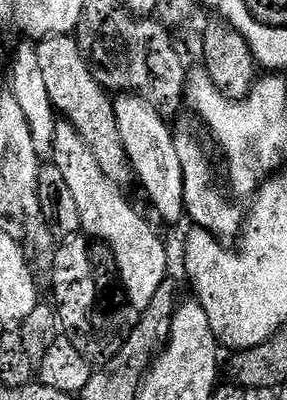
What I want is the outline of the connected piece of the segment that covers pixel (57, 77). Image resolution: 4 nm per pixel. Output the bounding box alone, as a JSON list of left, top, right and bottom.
[37,35,133,186]

